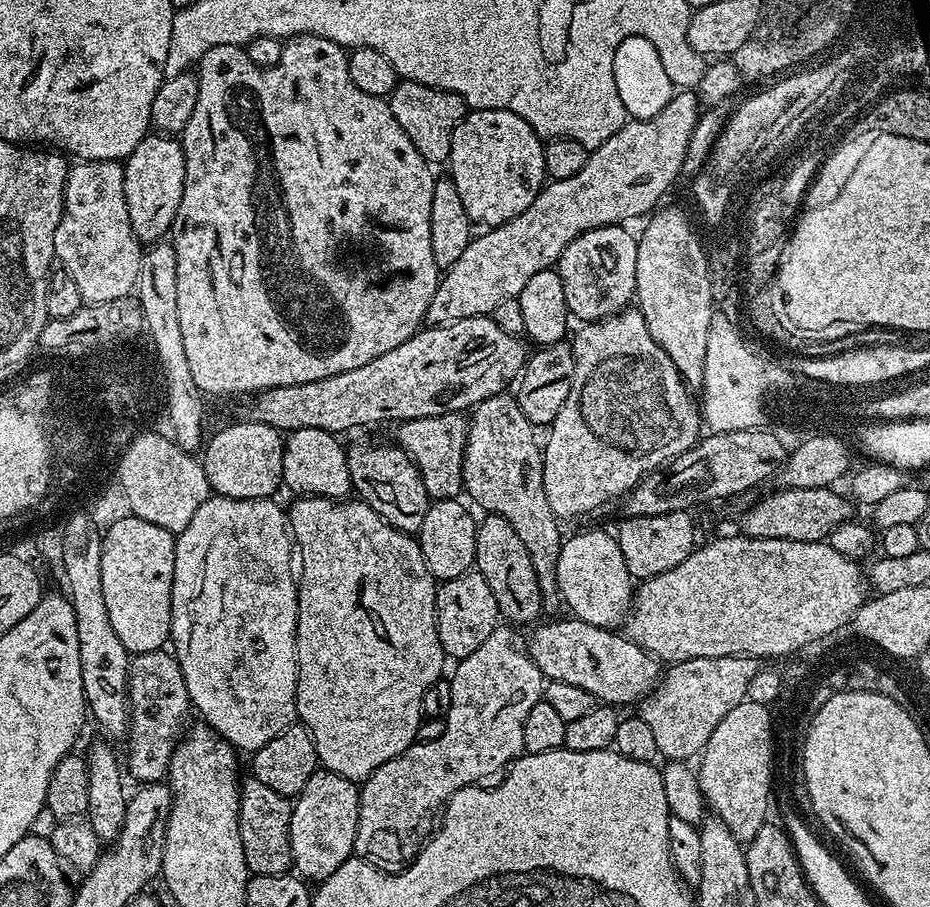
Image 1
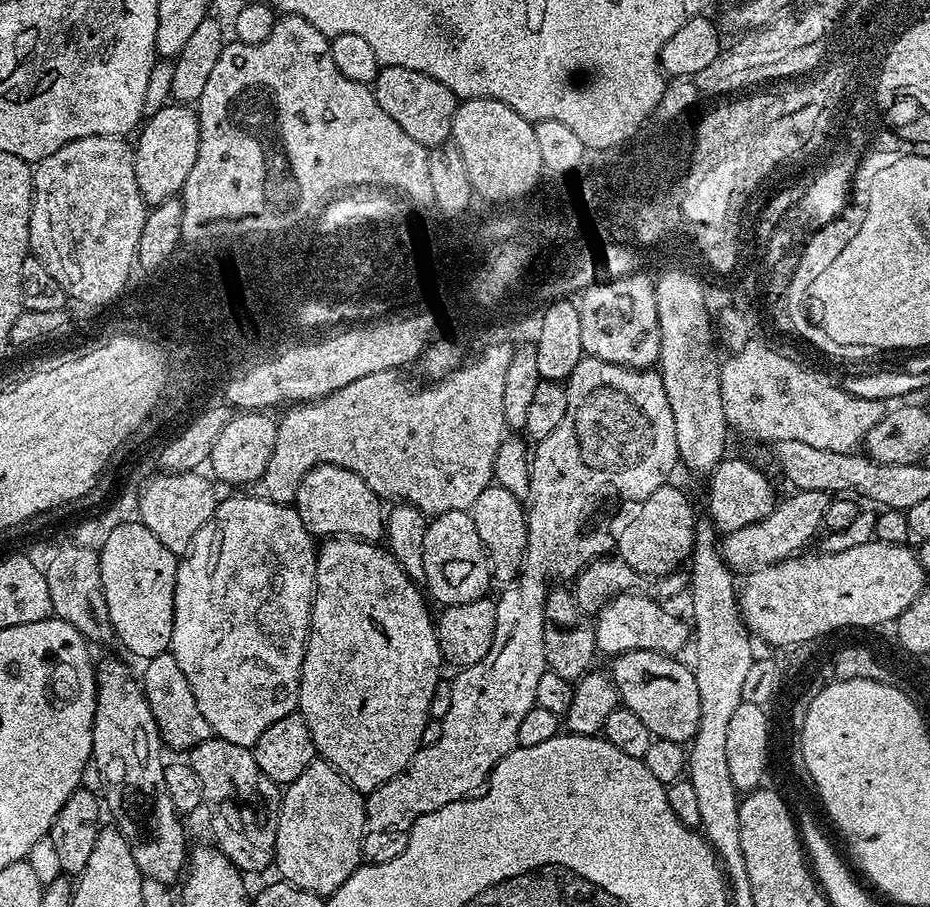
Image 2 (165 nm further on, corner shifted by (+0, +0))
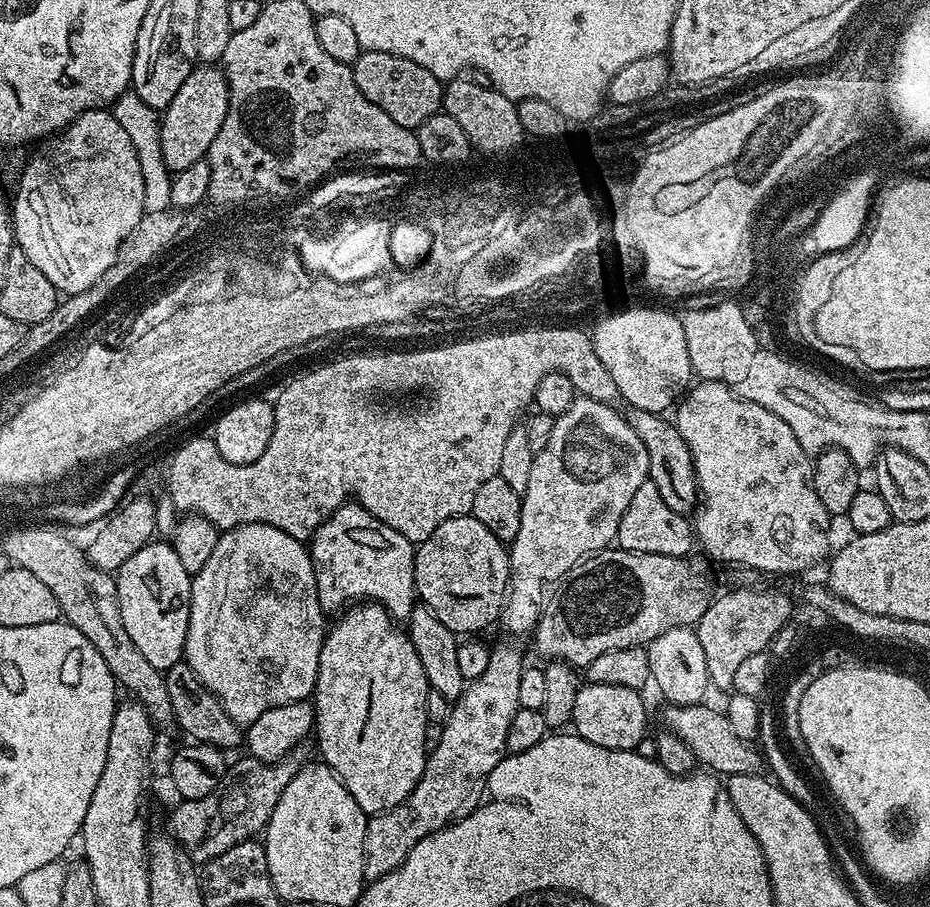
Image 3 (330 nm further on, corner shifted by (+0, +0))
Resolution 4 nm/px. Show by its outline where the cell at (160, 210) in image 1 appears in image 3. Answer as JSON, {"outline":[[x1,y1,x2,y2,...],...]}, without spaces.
{"outline":[[206,63,193,67,186,82,182,82,182,86,178,86,178,90,174,94,174,102,170,102,170,106,163,109,160,116,160,146,166,167,173,173,178,173,199,160,205,159,210,150,210,142,214,142,214,138,218,138,218,130,222,130,222,122,226,122,227,109,228,79,224,76,223,67]]}

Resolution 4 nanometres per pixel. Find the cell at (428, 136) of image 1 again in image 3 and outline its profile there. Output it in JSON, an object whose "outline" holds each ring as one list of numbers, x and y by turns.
{"outline":[[382,50,361,51,360,57,351,64,354,82,378,110,386,110,394,122,403,128,413,130,420,127,426,118,441,111,444,103,444,84,426,66,418,66,418,62,410,62,410,58,402,58,398,54,386,54]]}

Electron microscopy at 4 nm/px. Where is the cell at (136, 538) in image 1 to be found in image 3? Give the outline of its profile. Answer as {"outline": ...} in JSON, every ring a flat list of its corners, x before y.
{"outline":[[150,542,138,550,138,554,130,554,126,562,122,562,119,572,115,573,116,597,122,614,122,626,126,626,126,634,130,634,134,646,159,672,167,672,184,660,186,646,186,630,190,626,190,594,192,593,192,576,182,566,181,559,171,543]]}

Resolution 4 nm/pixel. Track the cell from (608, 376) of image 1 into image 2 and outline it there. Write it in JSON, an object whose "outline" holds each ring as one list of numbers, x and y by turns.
{"outline":[[585,355,569,374,566,387,566,418,558,422,558,427,549,436,539,440,530,456,532,481,526,497,528,545,519,576,501,591,504,592,501,596,495,597,494,642,490,642,490,650,486,650,486,658,482,658,482,662,461,668,455,673,456,677,451,677,450,710,446,710,442,720,442,735,438,742,434,742,434,746,419,748,406,770,367,793,364,822,369,833,403,833,411,829,413,822,422,818,422,814,430,814,450,802,471,797,485,787,497,762,517,747,522,717,536,707,538,681,546,670,542,634,544,598,550,587,548,576,575,578,587,564,611,553,630,512,624,504,635,506,646,502,654,490,673,479,672,471,678,468,680,455,674,434,674,414,670,414,666,386,659,371,633,368,627,363,612,363,602,357]]}

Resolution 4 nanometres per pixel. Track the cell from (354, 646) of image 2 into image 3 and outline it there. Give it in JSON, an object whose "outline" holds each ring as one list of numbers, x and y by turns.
{"outline":[[362,602,353,605,340,618,333,628,331,625,327,629,322,654,318,658,314,740,320,743,319,759,336,771,354,802,358,802,360,809,371,818,406,802,414,786,418,786,418,778,422,778,422,770,428,761,424,747,429,723,426,698,430,689,426,670,422,670,418,650,414,650,407,631,380,604]]}

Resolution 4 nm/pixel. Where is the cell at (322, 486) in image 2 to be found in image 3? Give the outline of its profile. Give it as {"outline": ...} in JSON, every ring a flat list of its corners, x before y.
{"outline":[[346,502,334,510,312,535,310,555,318,602,325,613,339,613,357,602,375,602,397,622,411,617,418,603,414,582,416,548,398,530,390,530,386,522,378,522,370,510,355,502]]}

